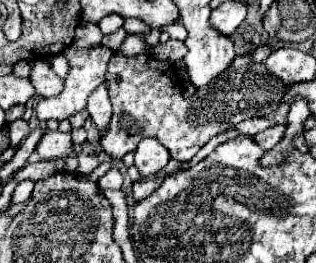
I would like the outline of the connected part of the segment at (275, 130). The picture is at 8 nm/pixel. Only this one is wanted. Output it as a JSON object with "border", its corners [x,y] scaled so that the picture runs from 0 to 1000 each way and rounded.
{"border":[[[867,471],[867,479],[842,487],[835,502],[810,510],[810,517],[804,517],[804,532],[823,548],[823,563],[829,563],[829,570],[848,570],[848,563],[861,563],[873,540],[886,540],[886,532],[892,532],[899,494],[905,494],[905,479],[899,479],[899,471]]]}

